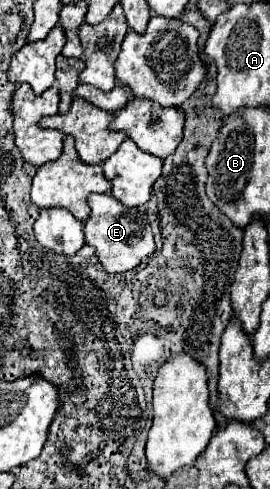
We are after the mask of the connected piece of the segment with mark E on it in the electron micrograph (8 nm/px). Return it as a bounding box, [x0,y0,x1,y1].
[85,194,155,272]

